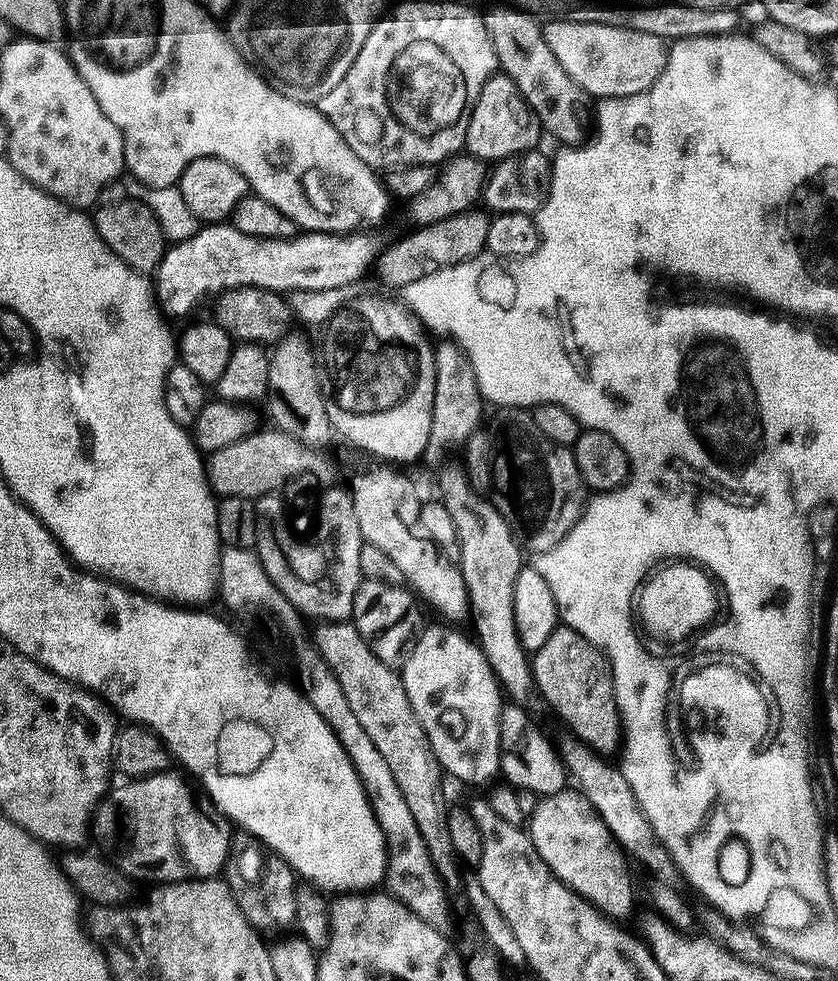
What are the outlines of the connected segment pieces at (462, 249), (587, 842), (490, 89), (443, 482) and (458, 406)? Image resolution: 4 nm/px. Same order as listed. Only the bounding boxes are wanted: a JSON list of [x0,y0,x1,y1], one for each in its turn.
[[374,210,489,290],[526,790,632,918],[464,74,542,162],[438,464,534,702],[425,338,484,462]]

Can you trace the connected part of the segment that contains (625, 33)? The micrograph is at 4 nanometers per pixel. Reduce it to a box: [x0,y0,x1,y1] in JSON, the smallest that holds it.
[543,18,667,99]

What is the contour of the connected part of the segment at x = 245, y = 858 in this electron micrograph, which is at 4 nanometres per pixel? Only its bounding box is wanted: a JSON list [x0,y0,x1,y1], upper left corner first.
[222,830,298,929]

